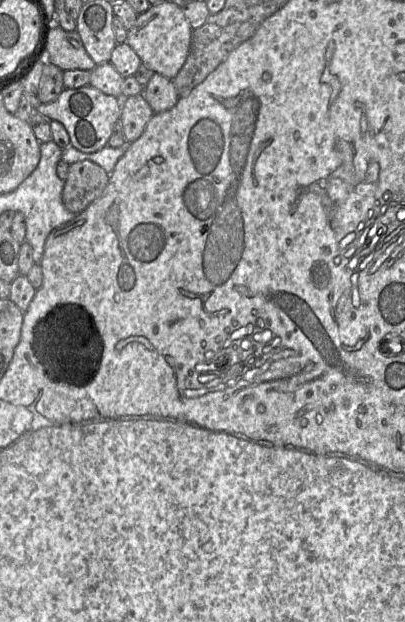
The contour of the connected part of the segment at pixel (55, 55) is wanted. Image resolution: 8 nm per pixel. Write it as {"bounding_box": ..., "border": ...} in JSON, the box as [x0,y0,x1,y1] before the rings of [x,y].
{"bounding_box":[44,23,97,71],"border":[[[52,23],[47,28],[44,59],[62,71],[92,71],[97,66],[85,50],[77,31],[66,31]]]}

